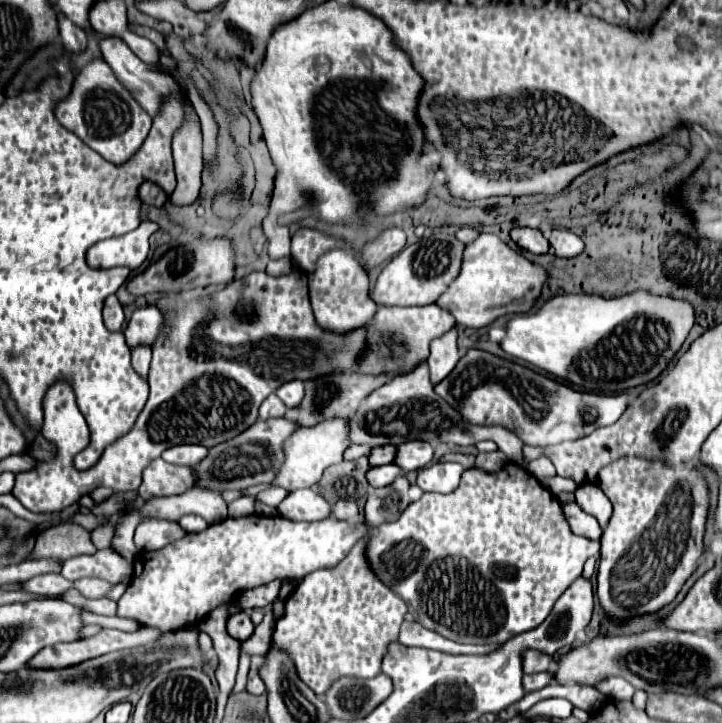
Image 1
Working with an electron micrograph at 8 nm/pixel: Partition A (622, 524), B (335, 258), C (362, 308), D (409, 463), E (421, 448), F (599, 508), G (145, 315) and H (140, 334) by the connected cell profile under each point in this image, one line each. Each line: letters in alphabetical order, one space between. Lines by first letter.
A
B C
D E
F
G H

